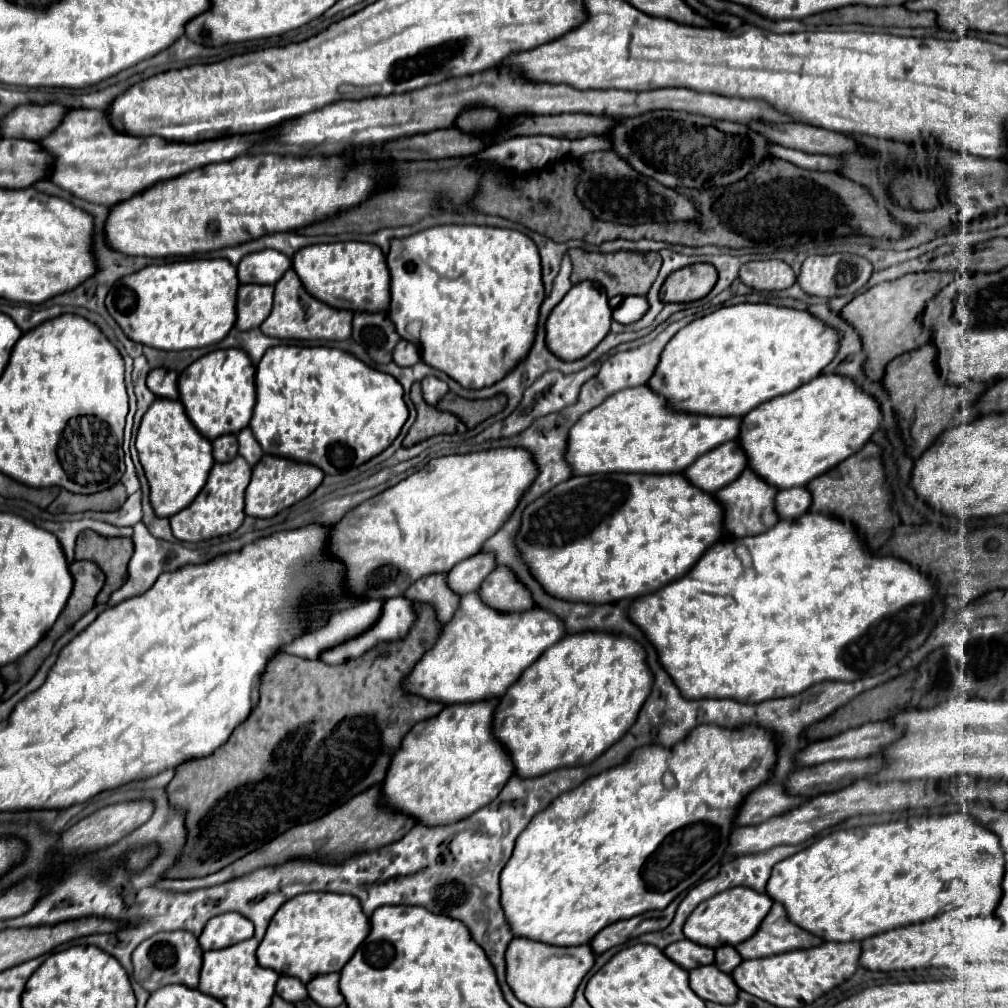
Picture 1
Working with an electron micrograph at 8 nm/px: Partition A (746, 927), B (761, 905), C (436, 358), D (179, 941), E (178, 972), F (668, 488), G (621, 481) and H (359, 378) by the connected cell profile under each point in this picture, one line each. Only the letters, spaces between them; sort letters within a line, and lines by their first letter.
A B
C
D E
F G
H

